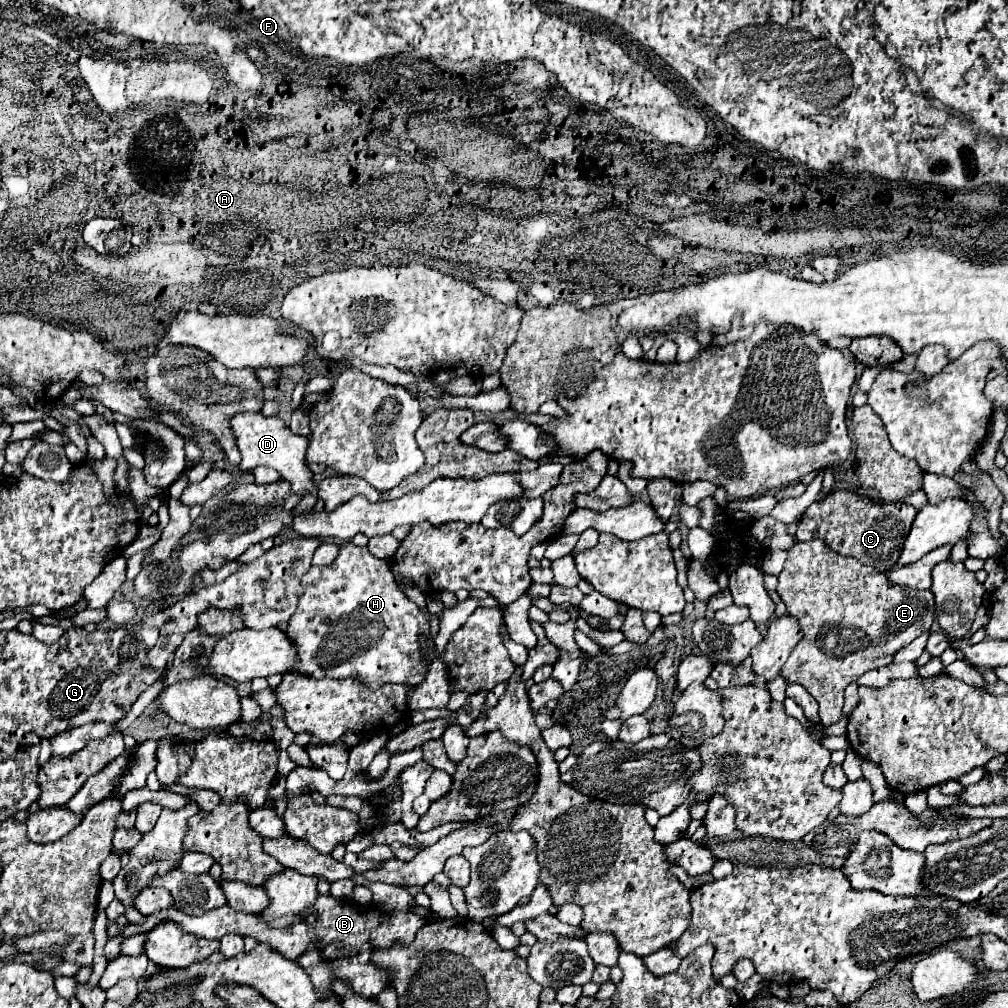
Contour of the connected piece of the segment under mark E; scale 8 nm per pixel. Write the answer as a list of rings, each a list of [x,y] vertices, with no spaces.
[[[823,540],[793,544],[785,562],[785,570],[779,574],[777,594],[803,628],[803,638],[793,648],[787,664],[781,670],[781,676],[805,686],[807,692],[819,702],[819,718],[823,726],[831,726],[843,716],[843,692],[851,682],[871,668],[891,664],[893,656],[917,636],[931,630],[935,620],[935,598],[929,590],[891,586],[885,570],[877,570],[861,564],[855,558],[841,556],[827,548]]]

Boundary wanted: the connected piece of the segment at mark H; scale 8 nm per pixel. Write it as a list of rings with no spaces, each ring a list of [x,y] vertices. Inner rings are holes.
[[[351,542],[341,544],[339,556],[333,564],[319,568],[313,566],[303,578],[305,594],[299,600],[299,608],[295,616],[289,620],[287,638],[297,644],[299,664],[291,672],[303,672],[315,680],[321,678],[353,678],[375,690],[383,684],[421,684],[427,676],[433,658],[437,656],[435,644],[427,644],[429,652],[421,652],[419,636],[431,636],[429,618],[421,612],[421,608],[411,602],[395,584],[393,572],[387,560],[375,558],[369,548],[359,548]]]

